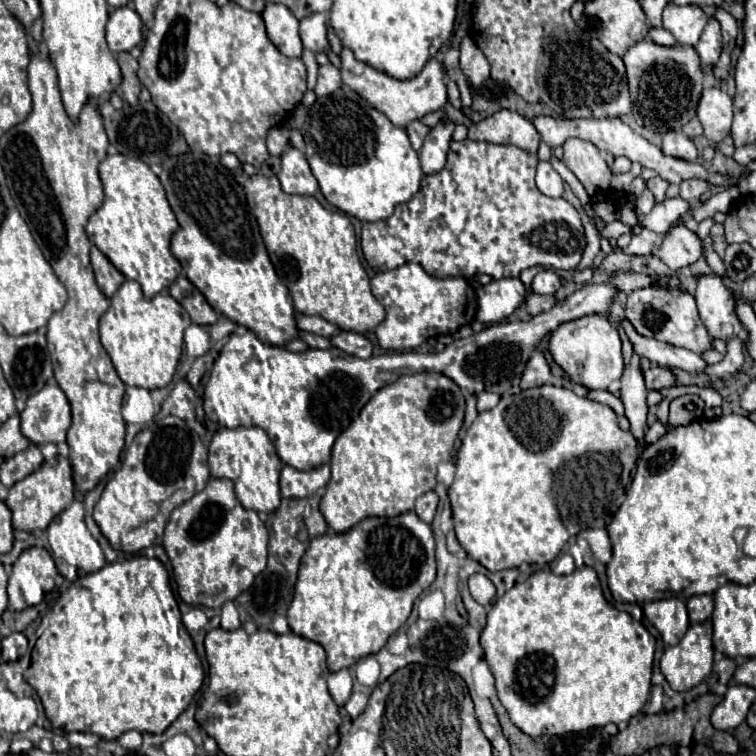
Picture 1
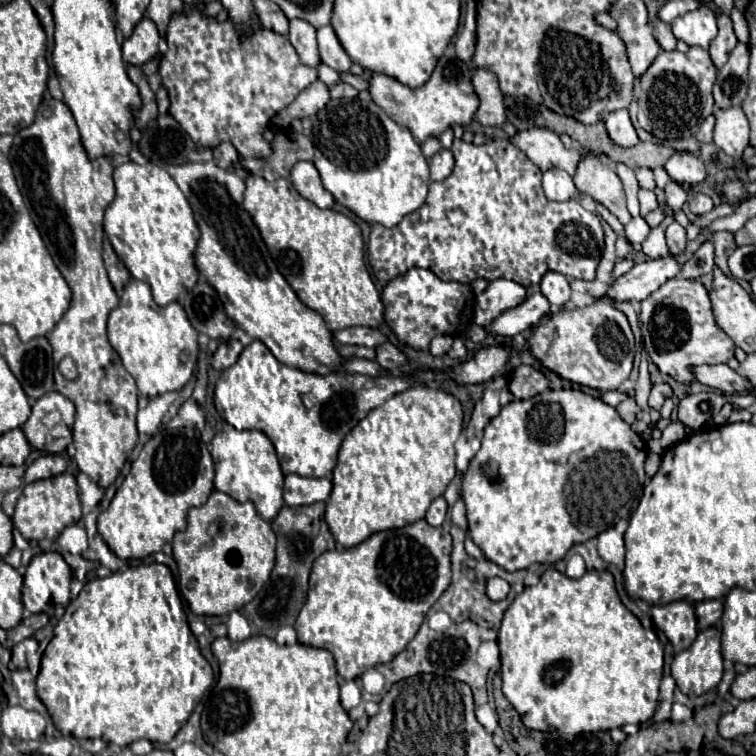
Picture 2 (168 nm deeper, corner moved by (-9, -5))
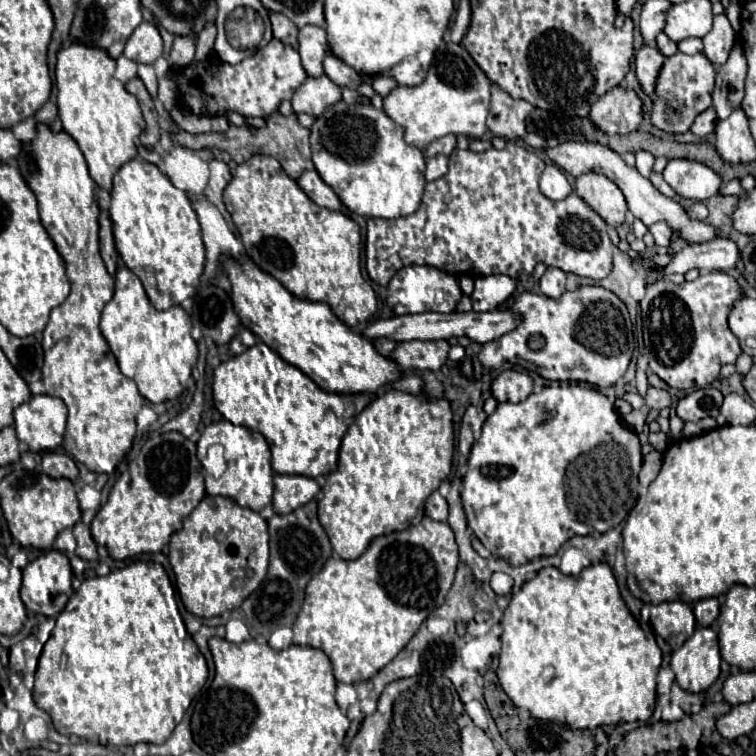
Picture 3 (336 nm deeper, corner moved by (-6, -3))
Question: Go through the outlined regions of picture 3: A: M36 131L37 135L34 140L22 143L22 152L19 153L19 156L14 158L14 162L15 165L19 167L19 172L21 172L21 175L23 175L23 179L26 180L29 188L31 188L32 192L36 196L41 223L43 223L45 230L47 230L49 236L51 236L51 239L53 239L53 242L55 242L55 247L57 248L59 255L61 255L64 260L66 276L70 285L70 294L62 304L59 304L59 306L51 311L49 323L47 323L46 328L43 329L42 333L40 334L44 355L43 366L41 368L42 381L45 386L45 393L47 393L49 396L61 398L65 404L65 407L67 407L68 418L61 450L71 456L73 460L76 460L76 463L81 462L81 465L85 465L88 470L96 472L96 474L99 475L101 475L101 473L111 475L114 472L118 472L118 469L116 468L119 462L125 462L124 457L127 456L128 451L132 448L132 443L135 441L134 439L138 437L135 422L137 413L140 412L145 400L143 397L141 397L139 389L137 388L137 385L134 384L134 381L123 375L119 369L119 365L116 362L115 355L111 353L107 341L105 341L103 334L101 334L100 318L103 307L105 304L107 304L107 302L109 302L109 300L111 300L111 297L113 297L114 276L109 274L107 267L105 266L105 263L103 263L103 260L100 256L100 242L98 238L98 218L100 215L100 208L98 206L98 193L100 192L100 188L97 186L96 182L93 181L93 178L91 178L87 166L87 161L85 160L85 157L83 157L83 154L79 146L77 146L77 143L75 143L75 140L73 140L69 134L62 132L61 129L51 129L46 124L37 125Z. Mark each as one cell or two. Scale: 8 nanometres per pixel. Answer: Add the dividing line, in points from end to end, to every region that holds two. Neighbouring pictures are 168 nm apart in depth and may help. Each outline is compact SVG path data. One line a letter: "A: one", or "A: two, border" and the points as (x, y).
A: one

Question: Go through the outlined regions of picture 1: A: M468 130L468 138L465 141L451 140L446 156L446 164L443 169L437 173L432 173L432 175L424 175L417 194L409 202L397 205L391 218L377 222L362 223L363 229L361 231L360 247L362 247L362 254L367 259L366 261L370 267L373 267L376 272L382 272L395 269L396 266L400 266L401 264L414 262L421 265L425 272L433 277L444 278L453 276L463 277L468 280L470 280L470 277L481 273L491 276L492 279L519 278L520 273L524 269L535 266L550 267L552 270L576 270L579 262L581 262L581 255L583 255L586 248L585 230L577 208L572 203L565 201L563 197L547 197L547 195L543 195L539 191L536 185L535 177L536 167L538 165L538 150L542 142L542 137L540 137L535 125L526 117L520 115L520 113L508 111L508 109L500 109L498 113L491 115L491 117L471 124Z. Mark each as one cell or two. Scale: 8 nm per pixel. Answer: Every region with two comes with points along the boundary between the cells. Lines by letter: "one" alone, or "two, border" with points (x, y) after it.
A: two, border (468, 138), (502, 144), (514, 144), (537, 156)

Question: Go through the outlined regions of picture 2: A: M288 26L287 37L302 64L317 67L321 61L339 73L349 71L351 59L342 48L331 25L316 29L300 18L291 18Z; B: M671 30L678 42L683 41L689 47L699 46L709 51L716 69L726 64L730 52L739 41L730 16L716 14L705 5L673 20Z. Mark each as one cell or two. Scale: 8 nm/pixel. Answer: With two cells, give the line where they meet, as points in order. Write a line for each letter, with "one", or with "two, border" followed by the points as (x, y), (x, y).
A: two, border (317, 29), (316, 44), (321, 60)
B: two, border (717, 14), (717, 31), (708, 44), (709, 50)

